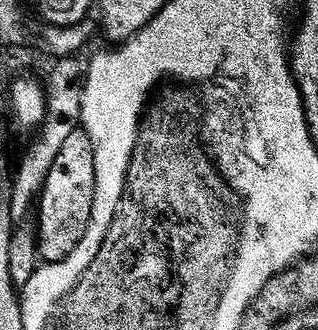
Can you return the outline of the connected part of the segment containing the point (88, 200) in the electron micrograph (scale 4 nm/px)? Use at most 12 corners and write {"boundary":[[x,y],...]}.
{"boundary":[[66,136],[38,195],[38,254],[62,260],[94,200],[94,148]]}

